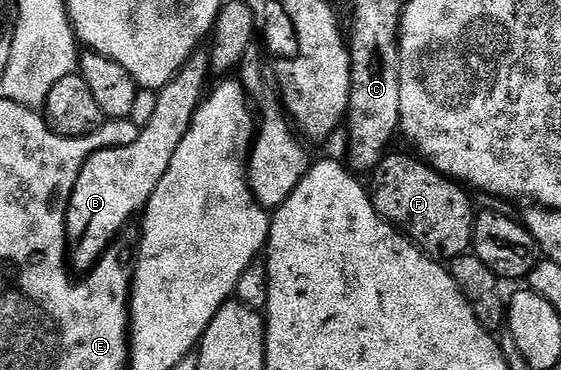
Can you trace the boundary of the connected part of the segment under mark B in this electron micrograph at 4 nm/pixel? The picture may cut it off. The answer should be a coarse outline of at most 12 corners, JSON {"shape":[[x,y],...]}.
{"shape":[[200,48],[133,144],[85,160],[67,257],[95,267],[146,211],[209,90]]}

